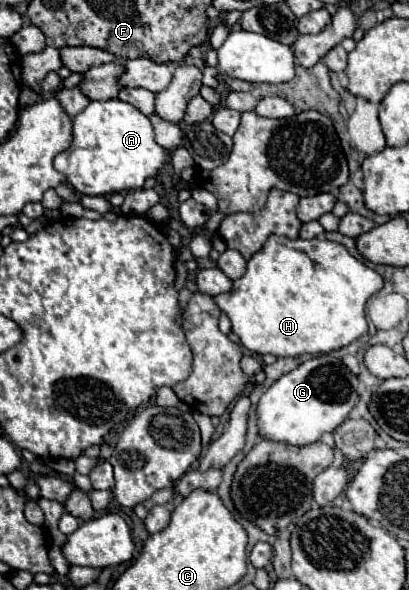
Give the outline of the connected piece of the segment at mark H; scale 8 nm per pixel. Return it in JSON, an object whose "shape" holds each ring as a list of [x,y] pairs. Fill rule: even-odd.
{"shape":[[[269,236],[269,240],[263,244],[261,252],[253,254],[251,260],[247,262],[247,272],[243,274],[243,278],[233,282],[233,288],[225,294],[215,296],[217,306],[231,318],[233,324],[233,332],[241,338],[241,344],[255,352],[255,354],[273,354],[273,356],[301,356],[301,354],[329,354],[331,350],[339,350],[343,346],[349,346],[353,340],[361,338],[363,334],[367,334],[367,320],[365,320],[365,302],[383,288],[383,278],[371,270],[365,262],[357,260],[355,256],[349,254],[349,250],[339,244],[339,242],[331,242],[327,238],[311,238],[311,240],[303,240],[303,238],[285,238],[285,236]]]}

